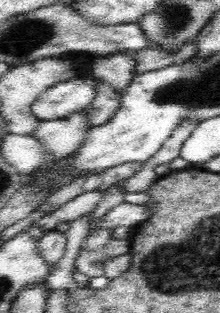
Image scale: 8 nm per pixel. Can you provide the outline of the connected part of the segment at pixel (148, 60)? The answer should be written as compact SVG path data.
M195 40L186 42L179 50L173 52L156 47L140 49L140 51L136 51L134 55L137 62L135 74L143 75L150 71L184 64L185 61L192 59L196 52L197 45Z

